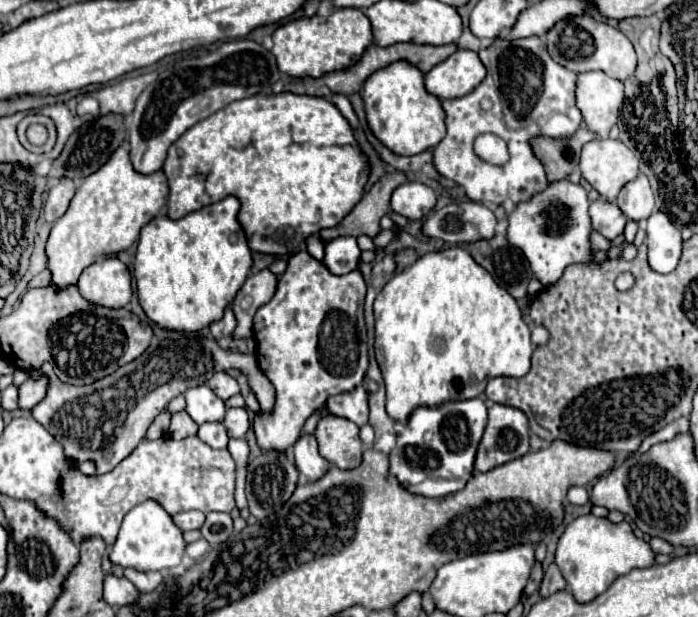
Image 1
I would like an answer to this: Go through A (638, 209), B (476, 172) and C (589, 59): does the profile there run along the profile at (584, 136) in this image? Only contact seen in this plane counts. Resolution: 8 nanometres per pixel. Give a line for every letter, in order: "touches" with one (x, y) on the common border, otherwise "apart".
A: apart
B: touches (551, 137)
C: apart

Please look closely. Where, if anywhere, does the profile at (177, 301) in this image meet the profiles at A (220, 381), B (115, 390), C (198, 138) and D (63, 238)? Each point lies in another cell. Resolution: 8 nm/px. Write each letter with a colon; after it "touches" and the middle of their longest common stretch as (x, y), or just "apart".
A: apart
B: touches (191, 332)
C: touches (213, 203)
D: touches (146, 223)

